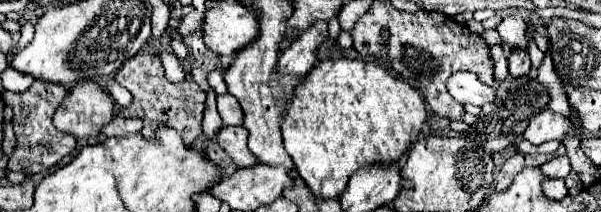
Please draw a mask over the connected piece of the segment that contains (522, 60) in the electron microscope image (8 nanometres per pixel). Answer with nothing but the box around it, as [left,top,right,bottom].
[509,51,531,77]

